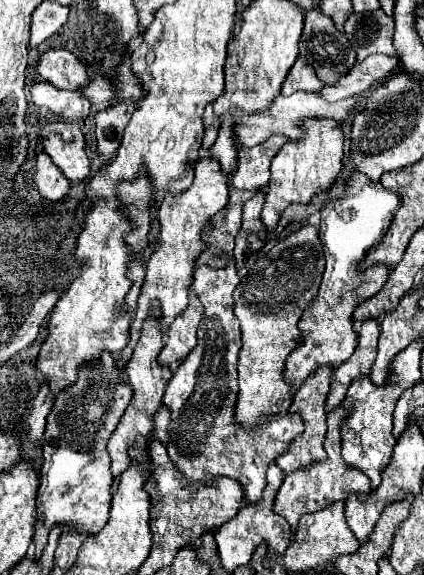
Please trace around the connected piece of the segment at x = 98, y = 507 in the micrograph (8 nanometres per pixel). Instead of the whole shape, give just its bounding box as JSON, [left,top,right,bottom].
[35,352,133,554]

